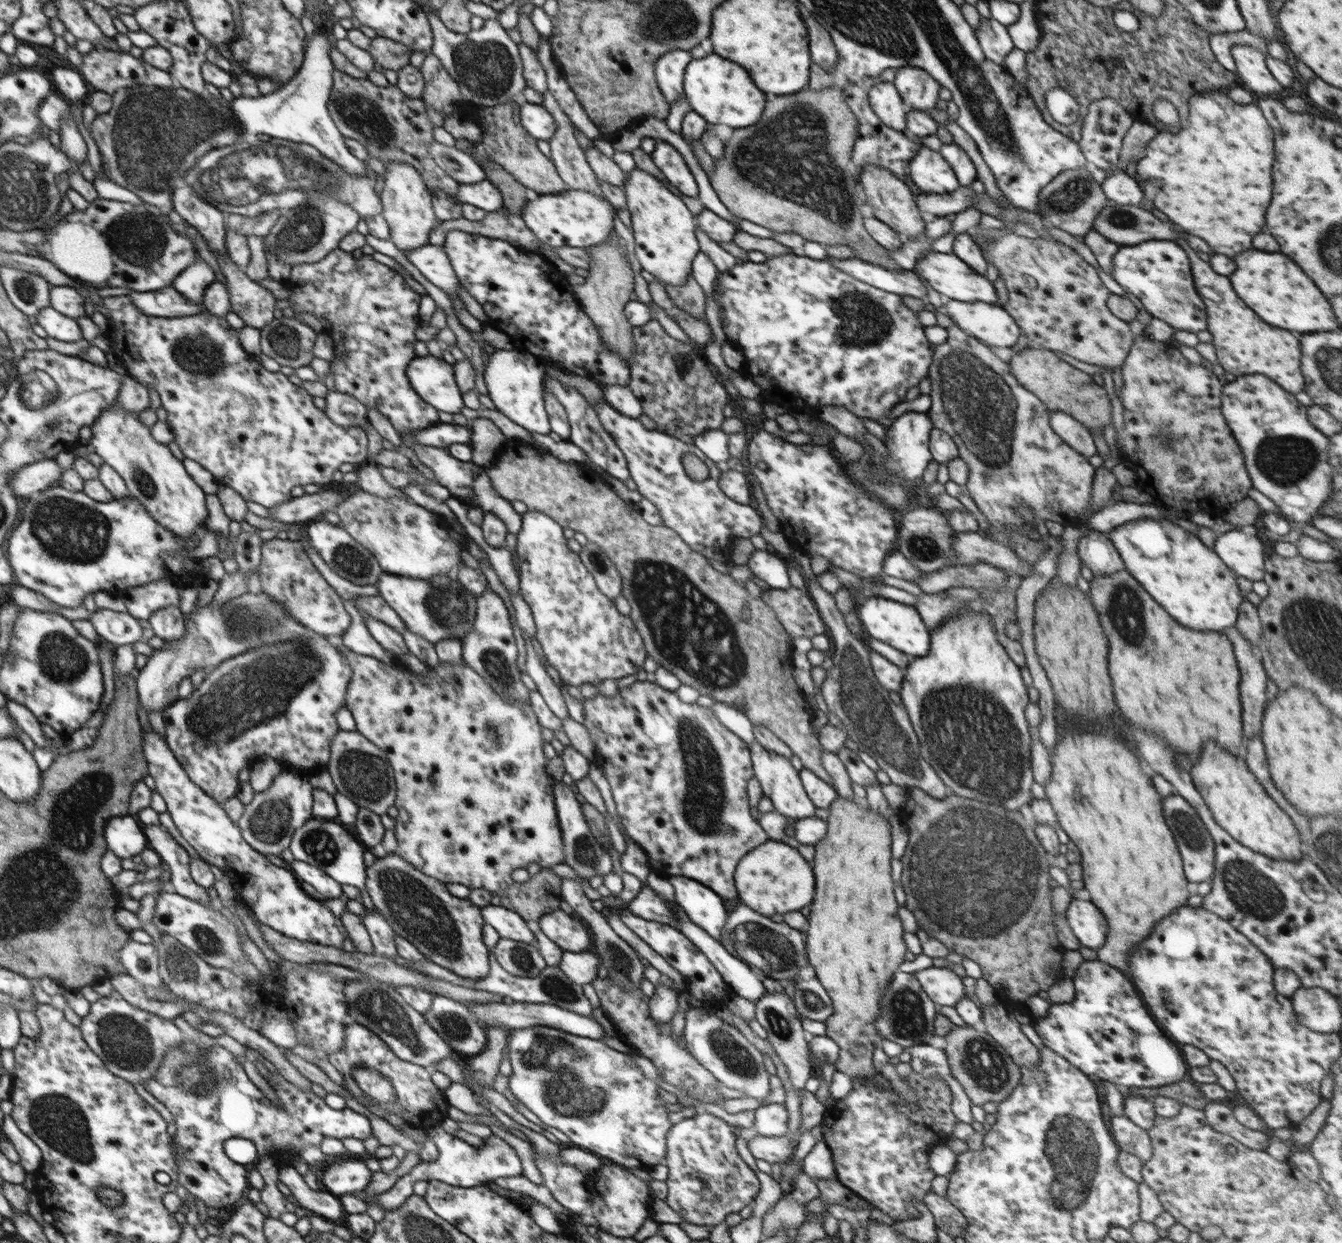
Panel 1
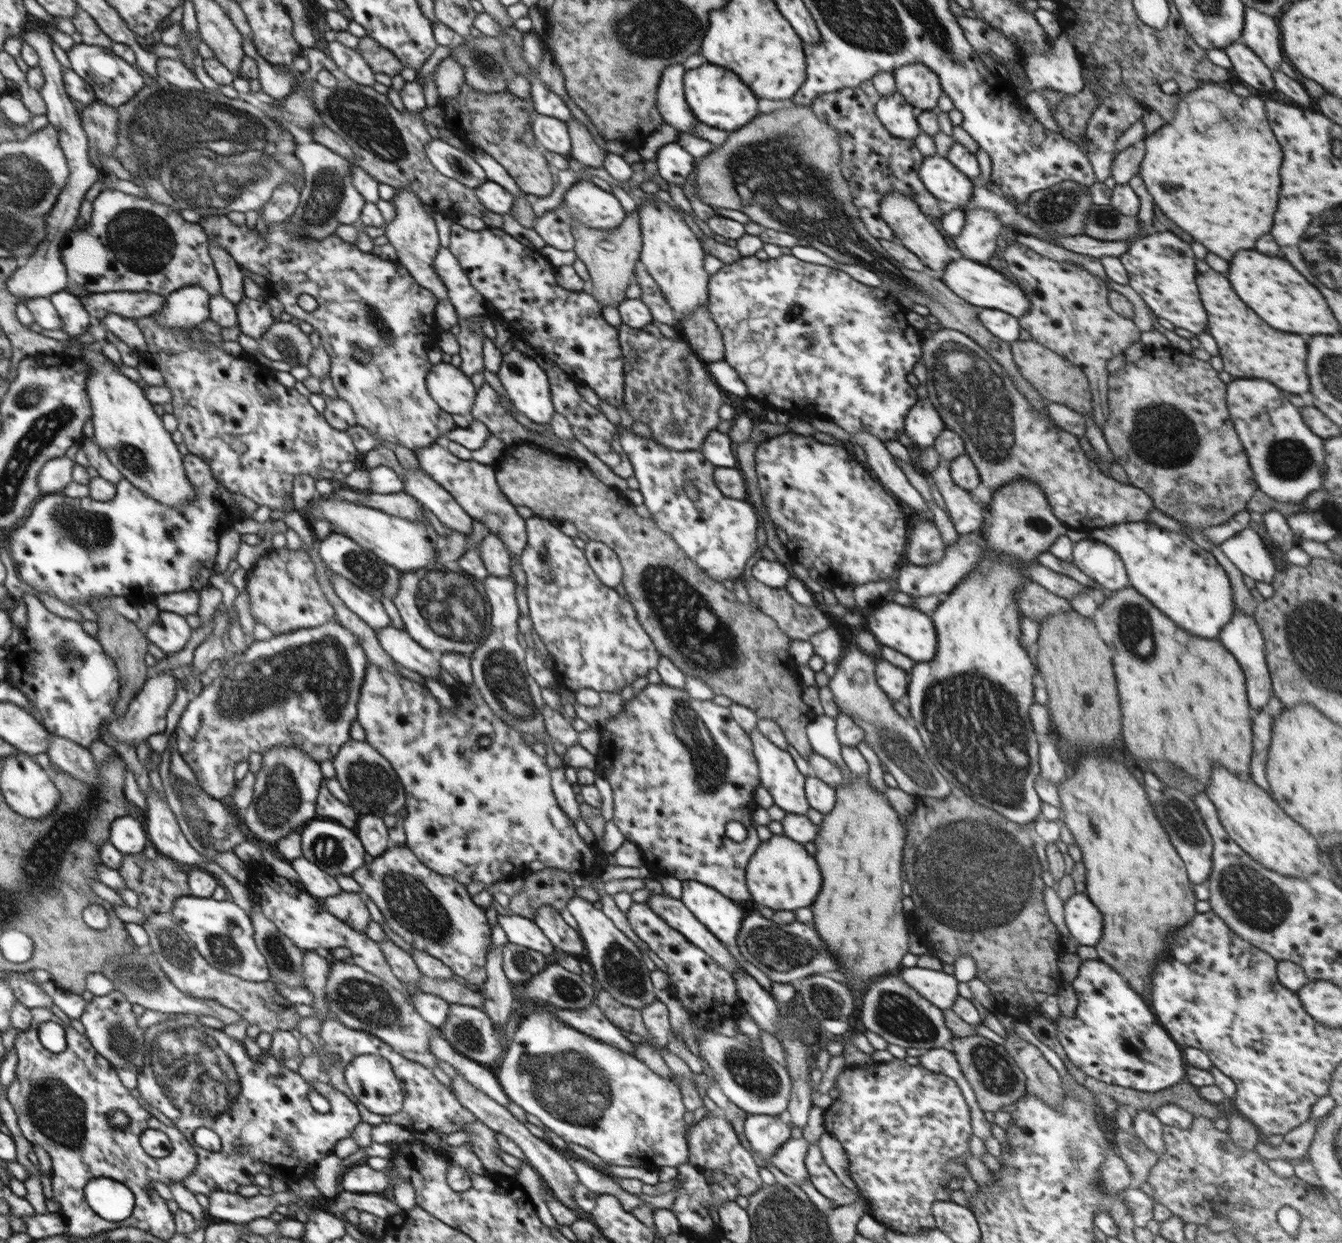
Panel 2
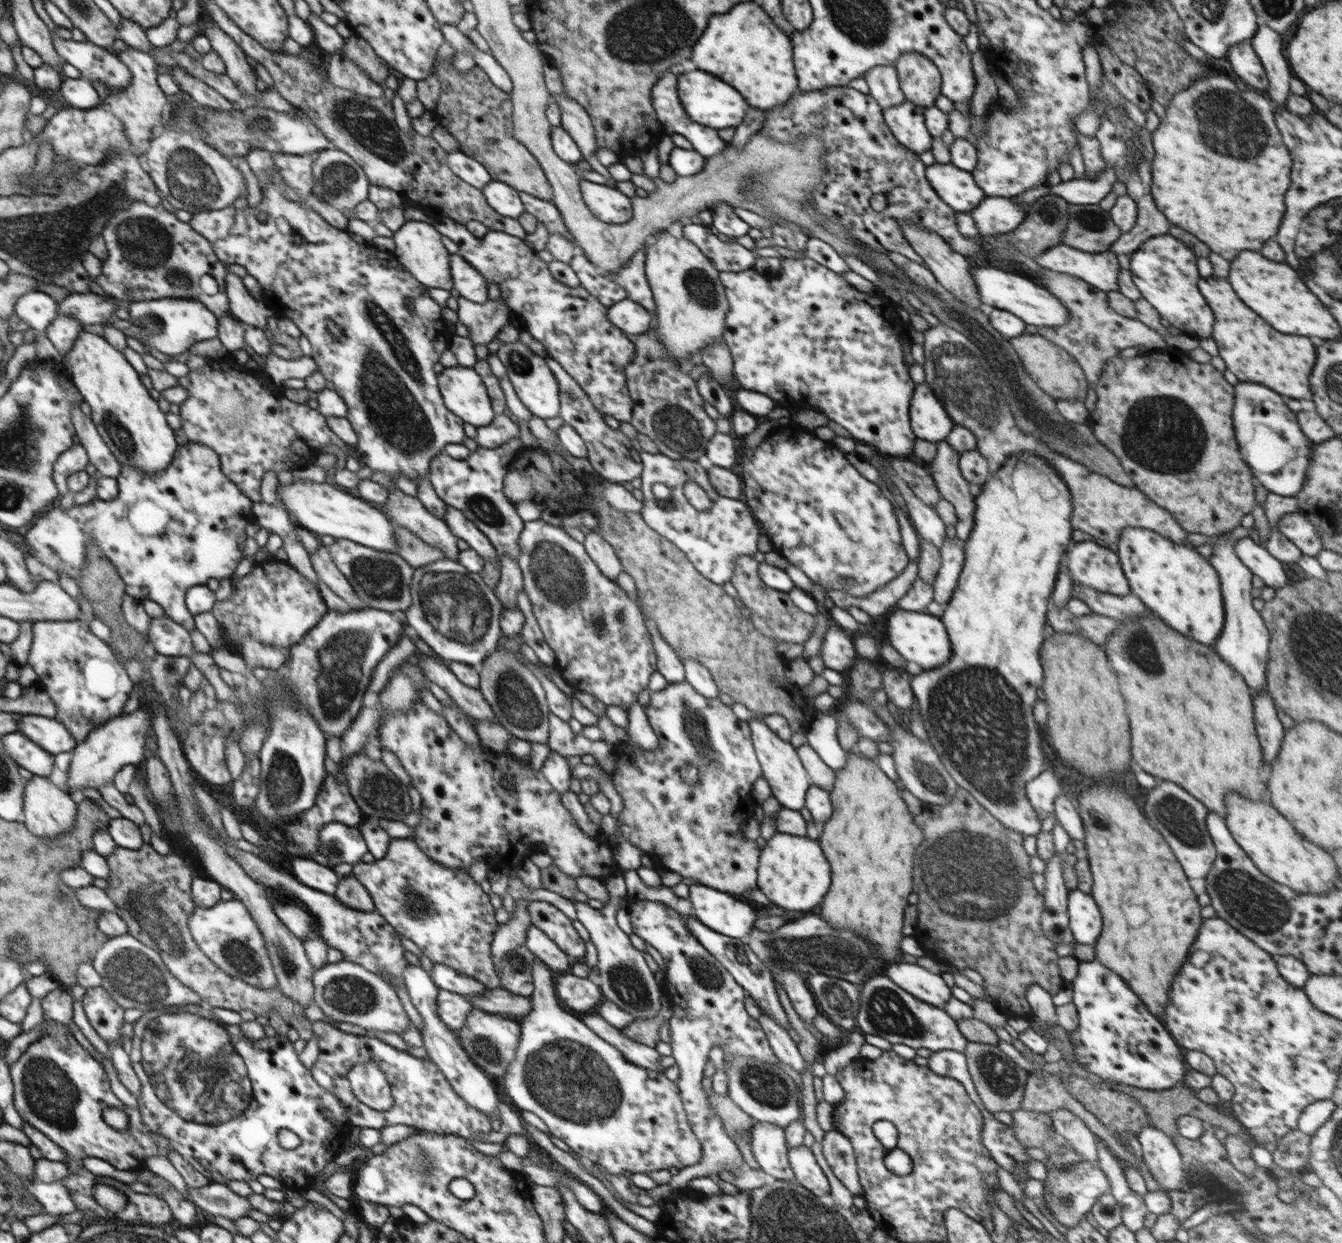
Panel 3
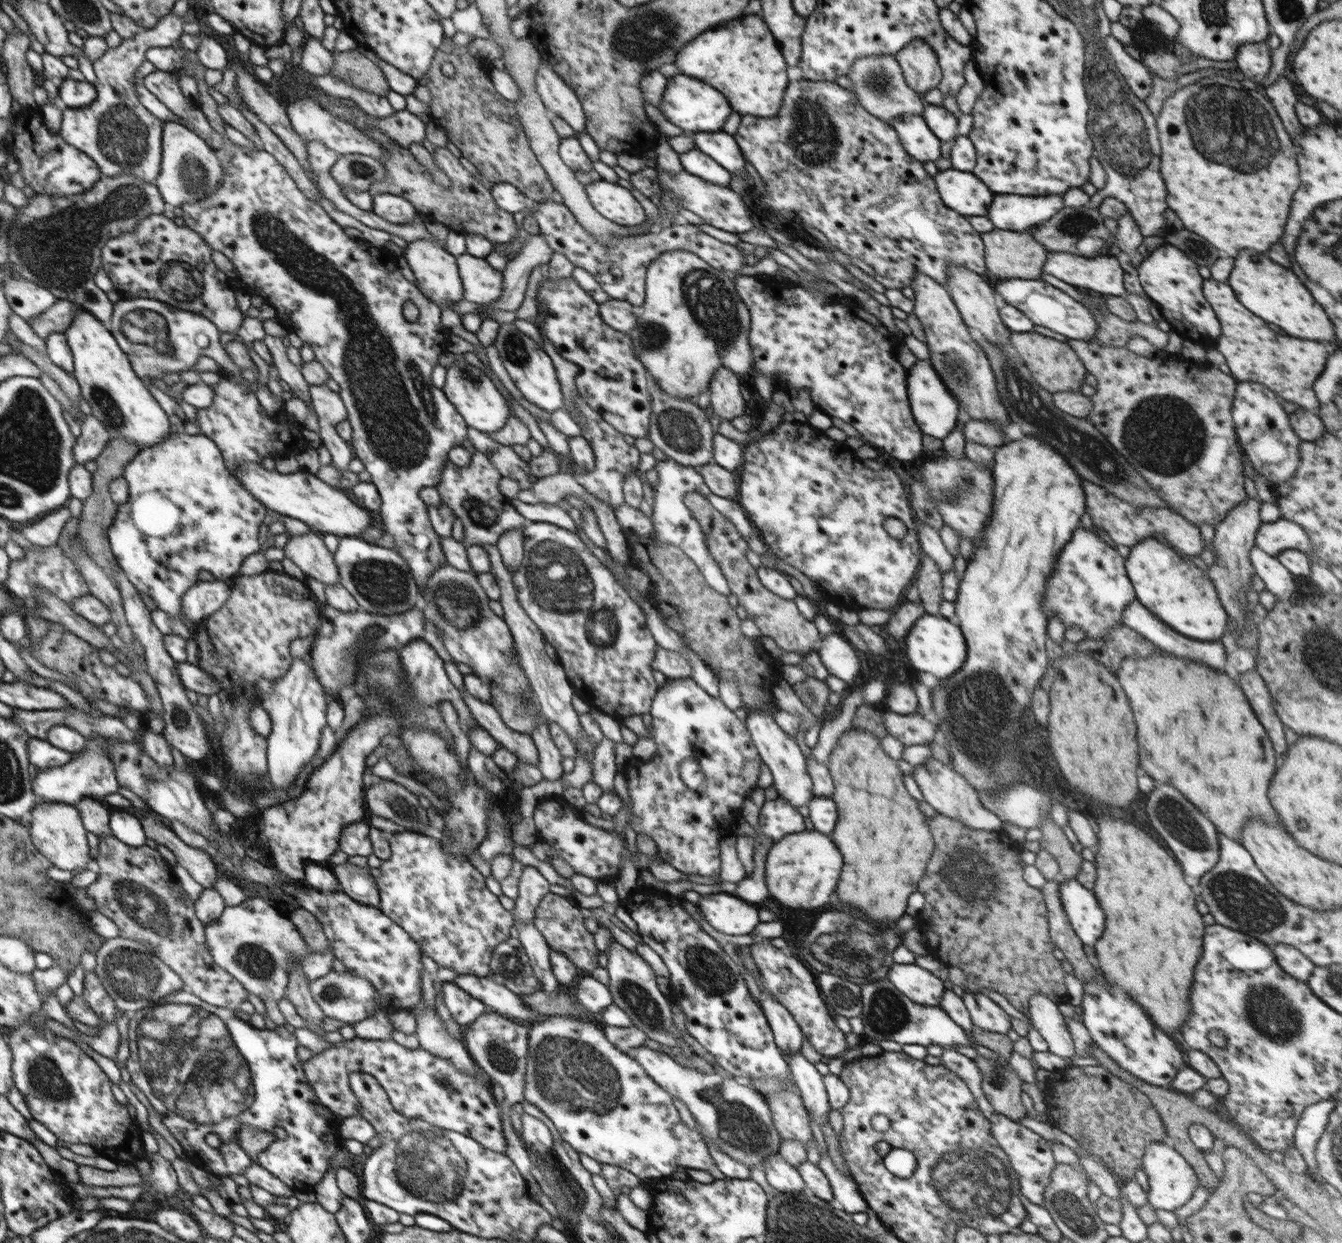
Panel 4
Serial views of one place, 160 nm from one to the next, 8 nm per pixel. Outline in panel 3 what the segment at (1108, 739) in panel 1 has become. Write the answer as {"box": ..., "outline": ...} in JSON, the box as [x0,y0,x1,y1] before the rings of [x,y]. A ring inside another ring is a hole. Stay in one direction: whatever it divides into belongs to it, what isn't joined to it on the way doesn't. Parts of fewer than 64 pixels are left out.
{"box":[1078,786,1202,1021],"outline":[[[1091,786],[1080,794],[1080,809],[1078,814],[1085,824],[1085,855],[1089,860],[1094,886],[1092,896],[1102,906],[1100,910],[1106,912],[1104,916],[1104,930],[1102,936],[1095,944],[1095,958],[1106,968],[1114,970],[1118,976],[1124,978],[1124,982],[1142,998],[1148,1011],[1161,1021],[1166,1006],[1168,1006],[1168,992],[1170,986],[1180,970],[1180,966],[1186,962],[1188,950],[1192,942],[1196,940],[1198,928],[1202,924],[1200,918],[1200,904],[1196,900],[1196,894],[1192,892],[1188,878],[1184,876],[1178,860],[1174,858],[1172,850],[1164,842],[1158,830],[1154,830],[1148,820],[1142,816],[1134,800],[1126,796],[1122,790],[1116,790],[1118,786]]]}

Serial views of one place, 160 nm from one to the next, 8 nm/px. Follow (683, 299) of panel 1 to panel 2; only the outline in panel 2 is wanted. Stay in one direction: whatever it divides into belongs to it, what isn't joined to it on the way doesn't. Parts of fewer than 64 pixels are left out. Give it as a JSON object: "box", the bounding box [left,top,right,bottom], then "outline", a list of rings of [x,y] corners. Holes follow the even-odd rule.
{"box":[680,306,725,364],"outline":[[[706,306],[683,318],[680,335],[706,364],[725,360],[723,337]]]}

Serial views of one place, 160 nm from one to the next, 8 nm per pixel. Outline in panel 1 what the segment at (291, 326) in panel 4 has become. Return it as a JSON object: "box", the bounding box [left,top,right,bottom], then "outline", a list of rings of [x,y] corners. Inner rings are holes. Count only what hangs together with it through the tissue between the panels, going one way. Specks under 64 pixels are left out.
{"box":[285,248,440,434],"outline":[[[335,248],[318,262],[294,265],[285,285],[291,290],[289,299],[293,302],[292,310],[314,314],[327,336],[333,339],[334,354],[330,364],[334,390],[349,394],[365,407],[383,414],[399,434],[409,434],[440,423],[439,410],[415,392],[407,375],[410,362],[417,357],[414,343],[417,341],[416,329],[420,325],[418,306],[422,295],[416,293],[400,273],[379,263],[372,255]]]}

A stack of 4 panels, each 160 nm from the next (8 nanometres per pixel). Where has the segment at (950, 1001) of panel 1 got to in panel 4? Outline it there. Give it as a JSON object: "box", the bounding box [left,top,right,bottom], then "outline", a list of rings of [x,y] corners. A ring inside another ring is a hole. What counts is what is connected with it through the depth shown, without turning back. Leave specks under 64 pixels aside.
{"box":[887,963,945,1006],"outline":[[[894,963],[887,978],[904,996],[924,1006],[939,1006],[945,991],[941,979],[916,963]]]}

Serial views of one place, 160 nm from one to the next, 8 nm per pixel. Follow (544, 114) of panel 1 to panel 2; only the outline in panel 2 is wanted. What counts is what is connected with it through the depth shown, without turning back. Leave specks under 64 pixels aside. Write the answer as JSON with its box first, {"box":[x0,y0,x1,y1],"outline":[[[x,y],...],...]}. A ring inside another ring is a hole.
{"box":[531,114,571,154],"outline":[[[534,114],[531,120],[532,132],[543,150],[547,149],[556,154],[569,154],[571,141],[567,124],[564,121]]]}

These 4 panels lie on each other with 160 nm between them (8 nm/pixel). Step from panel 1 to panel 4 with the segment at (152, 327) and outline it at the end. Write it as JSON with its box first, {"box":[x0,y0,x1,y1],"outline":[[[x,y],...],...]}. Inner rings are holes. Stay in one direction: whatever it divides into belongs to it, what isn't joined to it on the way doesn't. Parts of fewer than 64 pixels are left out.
{"box":[194,374,310,475],"outline":[[[220,374],[220,382],[212,387],[215,392],[215,401],[209,408],[198,409],[198,417],[194,420],[200,426],[201,433],[206,435],[210,440],[216,443],[224,458],[227,469],[237,475],[237,470],[247,462],[260,463],[265,457],[273,459],[296,456],[302,449],[310,446],[306,439],[302,436],[301,427],[290,415],[270,416],[266,414],[266,410],[260,405],[254,392],[248,389],[246,385],[240,383],[228,382],[226,375]]]}

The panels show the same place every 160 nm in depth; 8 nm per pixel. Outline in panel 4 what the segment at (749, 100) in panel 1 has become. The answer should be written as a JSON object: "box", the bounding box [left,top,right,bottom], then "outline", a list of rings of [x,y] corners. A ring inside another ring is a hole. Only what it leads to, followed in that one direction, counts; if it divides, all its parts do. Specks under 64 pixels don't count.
{"box":[659,74,732,135],"outline":[[[682,74],[668,79],[668,86],[662,94],[659,110],[668,121],[691,135],[698,132],[723,131],[722,126],[726,122],[726,116],[732,114],[726,98],[722,94],[718,94],[718,90],[714,90],[710,84],[706,84],[702,80],[688,78]]]}

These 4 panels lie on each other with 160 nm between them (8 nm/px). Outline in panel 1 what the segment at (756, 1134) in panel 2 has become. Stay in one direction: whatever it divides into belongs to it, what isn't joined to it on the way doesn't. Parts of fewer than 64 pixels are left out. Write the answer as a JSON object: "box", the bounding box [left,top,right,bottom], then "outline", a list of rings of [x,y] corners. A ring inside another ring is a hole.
{"box":[751,1103,789,1136],"outline":[[[770,1103],[755,1110],[751,1134],[760,1136],[784,1136],[788,1132],[789,1112],[784,1105]]]}

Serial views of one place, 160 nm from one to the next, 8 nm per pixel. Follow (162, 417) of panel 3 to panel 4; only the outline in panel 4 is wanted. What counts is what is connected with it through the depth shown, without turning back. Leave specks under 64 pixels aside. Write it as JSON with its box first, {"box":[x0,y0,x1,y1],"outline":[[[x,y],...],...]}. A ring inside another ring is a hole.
{"box":[64,309,170,450],"outline":[[[80,309],[75,312],[64,335],[69,338],[75,366],[73,376],[80,385],[81,396],[89,402],[92,415],[106,426],[111,438],[126,439],[137,444],[141,450],[162,442],[170,433],[168,415],[138,380],[126,354],[118,348],[114,336],[102,326],[102,322],[86,309]]]}

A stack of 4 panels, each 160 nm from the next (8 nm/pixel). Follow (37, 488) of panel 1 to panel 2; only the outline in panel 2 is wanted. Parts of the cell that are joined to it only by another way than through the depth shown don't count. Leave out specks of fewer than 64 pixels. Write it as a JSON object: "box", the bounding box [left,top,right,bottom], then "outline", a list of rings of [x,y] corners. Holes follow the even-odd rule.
{"box":[39,456,75,493],"outline":[[[72,456],[45,462],[39,474],[39,487],[47,493],[60,493],[73,481],[75,461]]]}

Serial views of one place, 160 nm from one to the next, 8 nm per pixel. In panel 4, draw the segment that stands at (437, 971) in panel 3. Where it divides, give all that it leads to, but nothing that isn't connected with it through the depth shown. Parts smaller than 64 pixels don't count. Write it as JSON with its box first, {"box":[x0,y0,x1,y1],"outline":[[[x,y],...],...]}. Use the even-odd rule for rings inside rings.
{"box":[454,974,546,1024],"outline":[[[462,974],[456,977],[454,983],[458,988],[480,999],[486,1006],[490,1006],[498,1015],[524,1020],[529,1024],[536,1023],[540,1018],[546,1017],[541,1016],[538,1012],[528,1010],[521,995],[517,995],[505,986],[494,982],[490,976],[477,977]]]}

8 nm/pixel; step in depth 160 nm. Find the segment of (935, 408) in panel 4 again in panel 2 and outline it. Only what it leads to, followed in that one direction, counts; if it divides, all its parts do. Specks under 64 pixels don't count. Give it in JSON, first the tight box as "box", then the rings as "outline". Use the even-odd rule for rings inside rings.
{"box":[905,397,945,470],"outline":[[[929,397],[918,398],[916,404],[912,406],[905,420],[905,433],[915,444],[911,454],[911,462],[920,470],[917,450],[932,447],[936,437],[945,429],[942,417],[933,407]]]}

